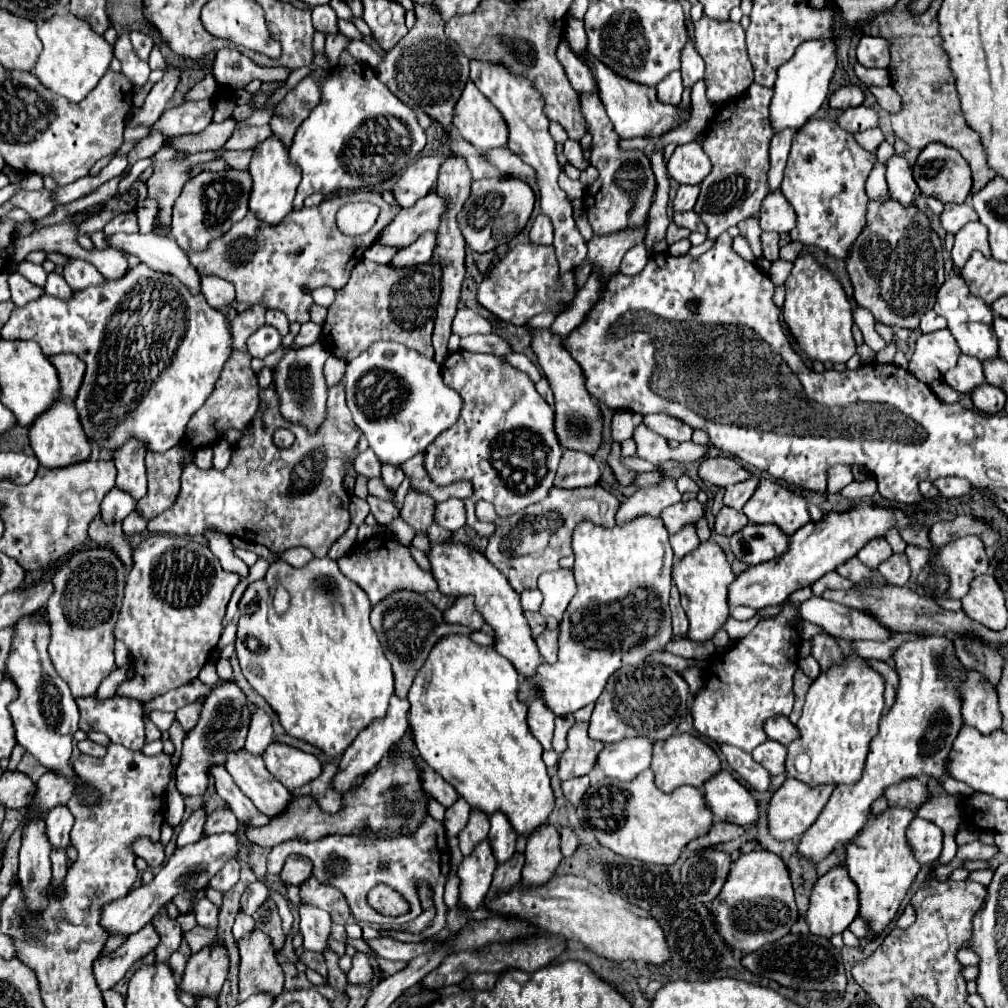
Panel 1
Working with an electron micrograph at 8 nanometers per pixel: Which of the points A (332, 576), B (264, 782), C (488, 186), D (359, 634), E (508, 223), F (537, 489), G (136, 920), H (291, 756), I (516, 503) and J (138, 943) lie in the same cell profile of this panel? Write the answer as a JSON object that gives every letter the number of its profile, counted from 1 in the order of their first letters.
{"A":1,"B":2,"C":3,"D":1,"E":3,"F":4,"G":5,"H":6,"I":4,"J":7}

